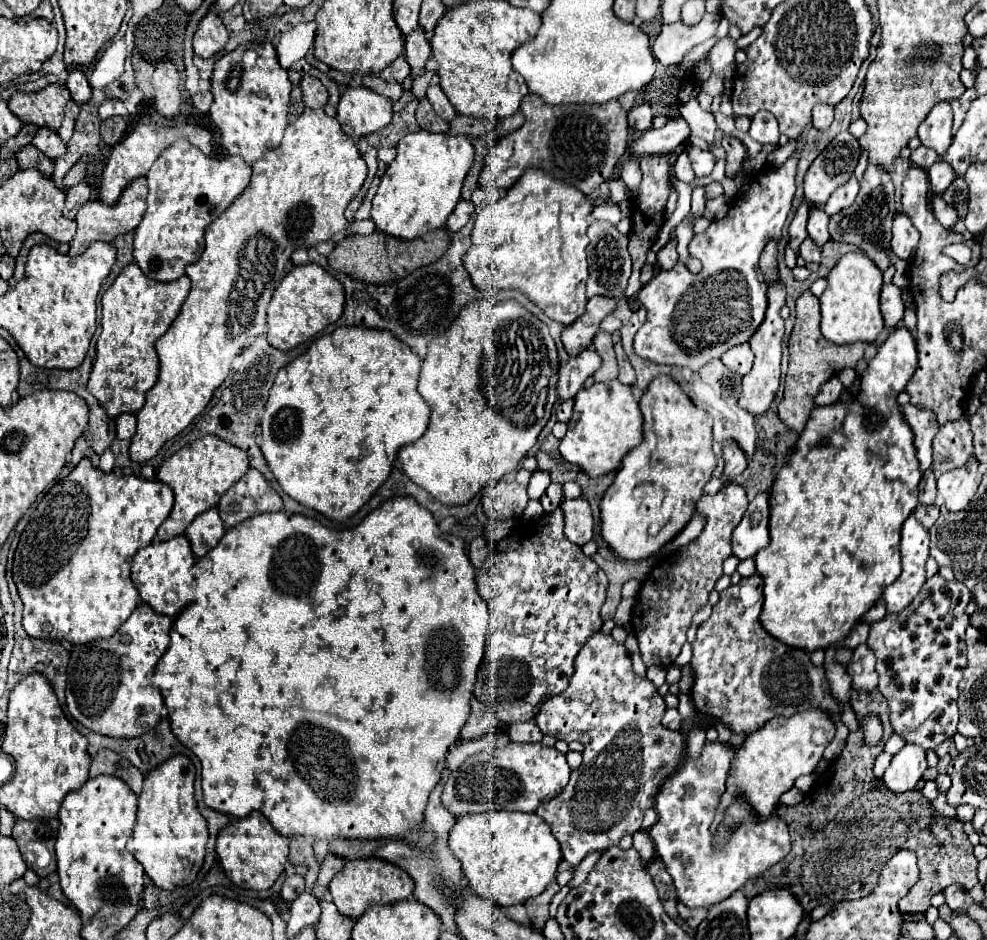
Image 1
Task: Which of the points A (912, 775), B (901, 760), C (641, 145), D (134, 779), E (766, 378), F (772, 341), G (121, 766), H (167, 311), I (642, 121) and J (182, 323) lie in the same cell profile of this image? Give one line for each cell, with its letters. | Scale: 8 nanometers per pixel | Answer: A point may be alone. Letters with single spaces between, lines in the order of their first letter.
A B
C
D G
E F
H
I
J

